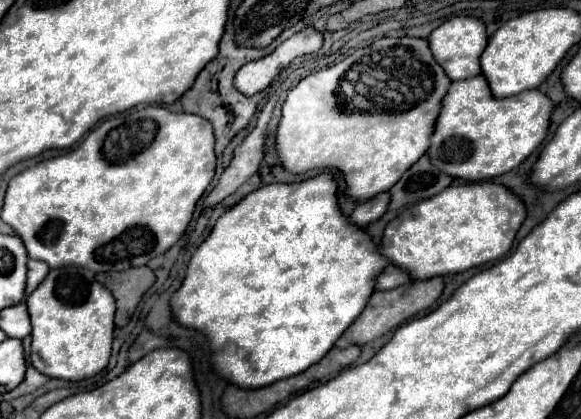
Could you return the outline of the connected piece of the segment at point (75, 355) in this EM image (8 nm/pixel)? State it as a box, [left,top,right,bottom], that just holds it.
[27,269,115,381]

